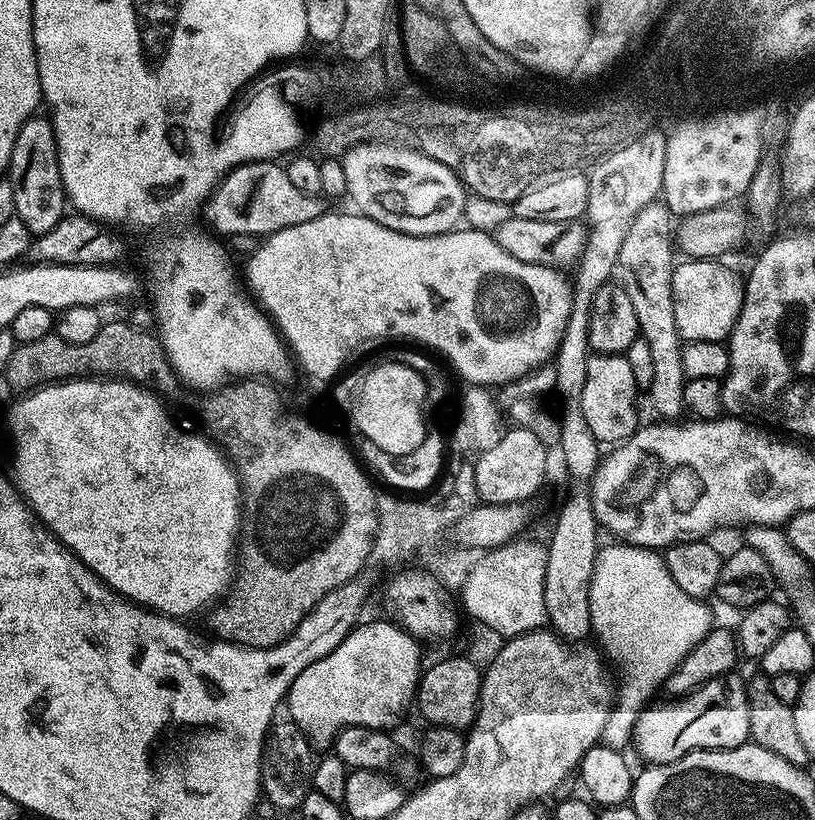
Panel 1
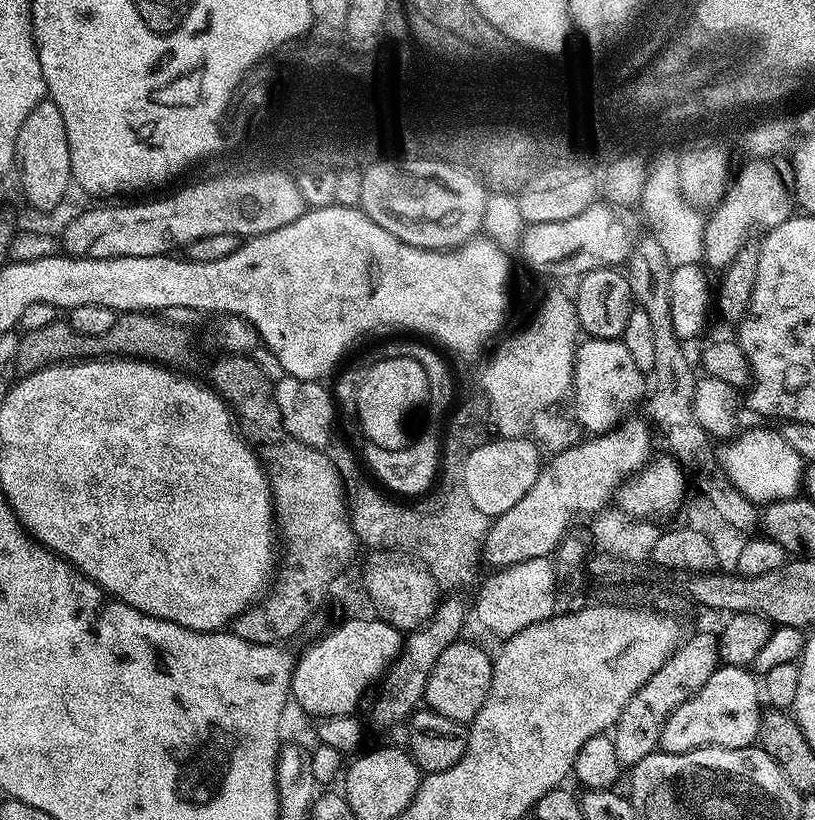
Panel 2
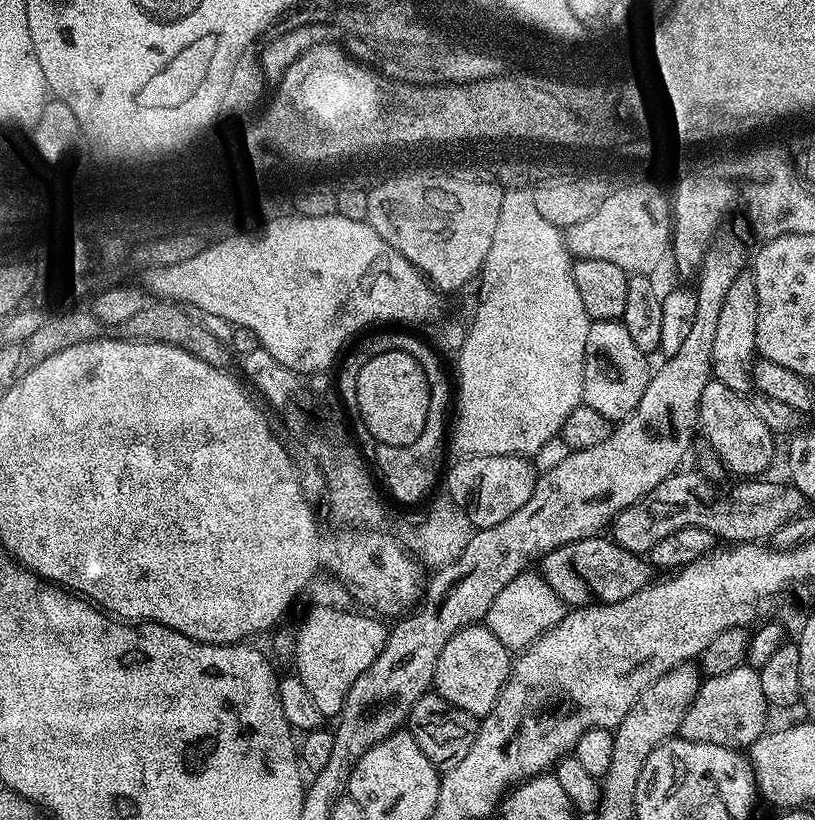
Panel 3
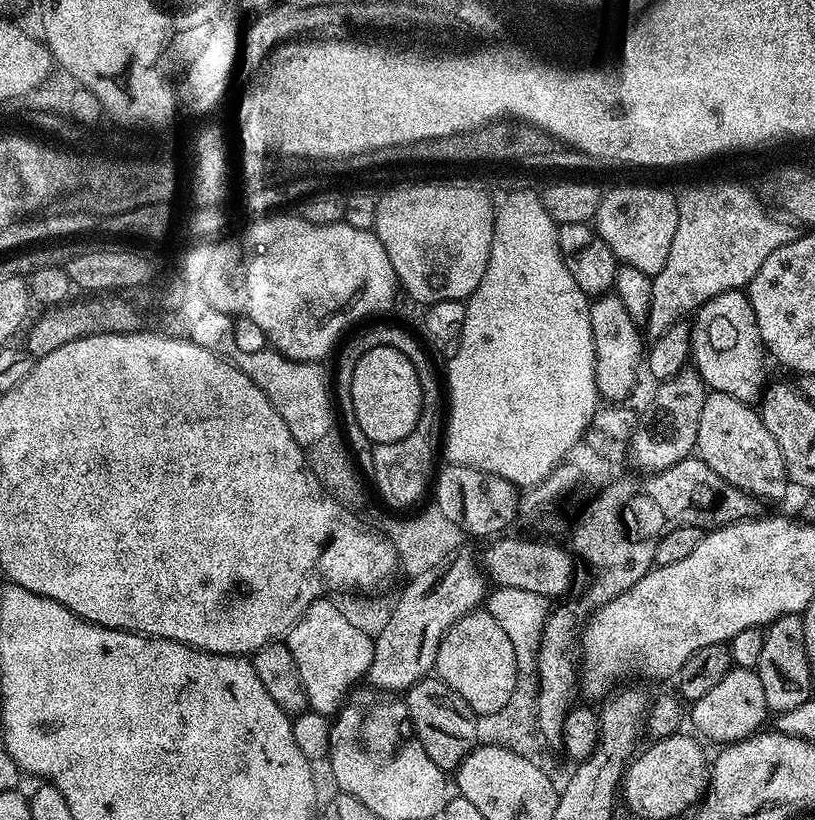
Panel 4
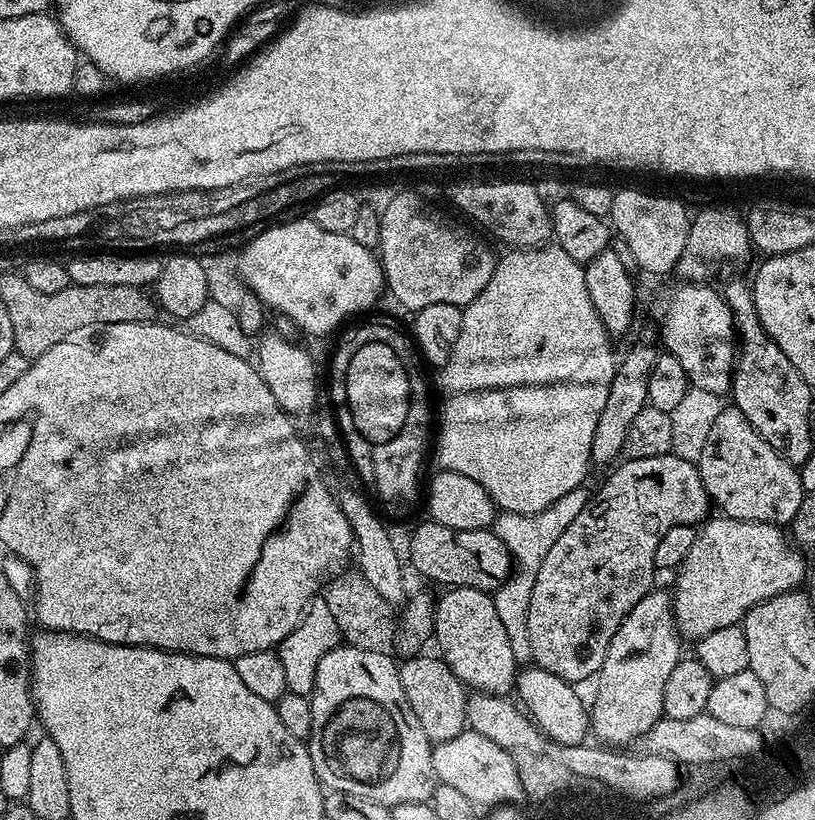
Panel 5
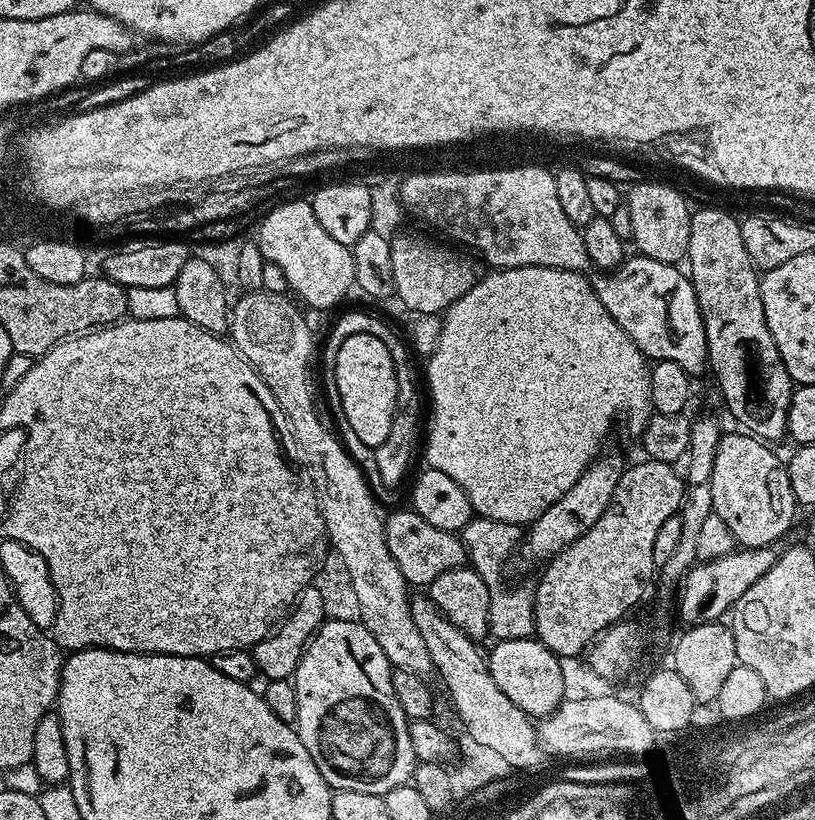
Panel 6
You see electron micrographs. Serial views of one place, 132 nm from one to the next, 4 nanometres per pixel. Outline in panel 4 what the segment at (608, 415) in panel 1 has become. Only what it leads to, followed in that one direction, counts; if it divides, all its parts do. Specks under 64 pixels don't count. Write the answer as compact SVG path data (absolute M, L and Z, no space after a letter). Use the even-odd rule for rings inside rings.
M605 294L595 297L590 303L590 326L594 334L596 355L596 389L605 401L627 401L624 399L635 390L636 375L642 372L642 361L646 356L641 325L634 322L622 304L622 298L615 294Z

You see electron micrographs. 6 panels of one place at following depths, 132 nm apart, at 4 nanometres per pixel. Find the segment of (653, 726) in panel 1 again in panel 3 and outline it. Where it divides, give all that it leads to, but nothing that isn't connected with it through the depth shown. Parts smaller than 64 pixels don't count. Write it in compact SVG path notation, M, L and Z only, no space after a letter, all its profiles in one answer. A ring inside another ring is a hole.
M745 666L738 670L730 670L730 674L707 677L701 683L694 702L690 702L690 710L686 710L686 718L682 718L679 735L685 740L744 750L754 743L759 736L763 736L767 728L768 703L766 702L766 694L762 694L760 673L757 669Z

